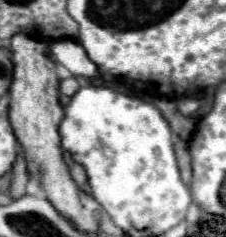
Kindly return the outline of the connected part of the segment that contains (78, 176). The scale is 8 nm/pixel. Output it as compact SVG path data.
M65 153L63 157L65 157L65 163L67 163L69 171L71 171L73 181L75 181L75 183L77 183L77 185L87 193L87 195L91 195L91 189L89 189L89 183L87 183L87 175L85 175L85 169L83 169L81 165L77 165L77 163L71 159L69 153Z

